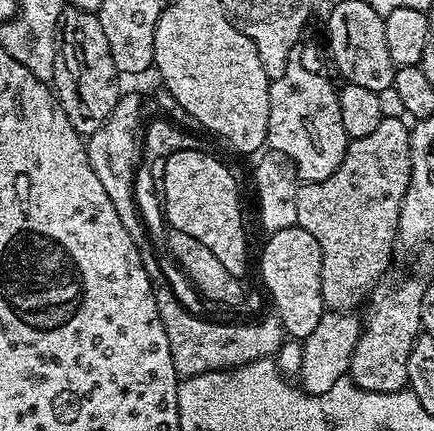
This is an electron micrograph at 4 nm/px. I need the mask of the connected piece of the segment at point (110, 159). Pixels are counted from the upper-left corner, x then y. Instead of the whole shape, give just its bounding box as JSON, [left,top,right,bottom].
[85,93,158,276]

